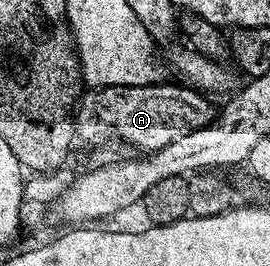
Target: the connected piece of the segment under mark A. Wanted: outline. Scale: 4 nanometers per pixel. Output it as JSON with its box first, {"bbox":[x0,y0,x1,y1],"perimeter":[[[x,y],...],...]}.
{"bbox":[75,80,215,152],"perimeter":[[[162,80],[151,86],[102,86],[93,88],[80,99],[75,110],[75,134],[89,146],[97,146],[108,138],[118,138],[129,146],[141,150],[137,152],[152,152],[162,150],[171,140],[179,140],[179,136],[187,136],[191,132],[208,126],[215,117],[215,106],[208,102],[202,91],[189,84],[176,86],[173,82]]]}

